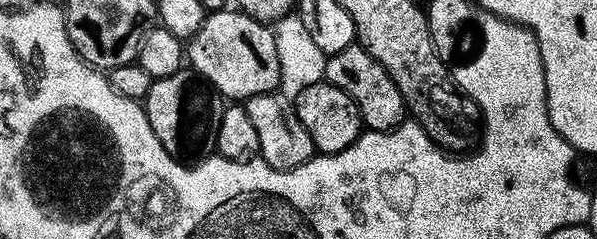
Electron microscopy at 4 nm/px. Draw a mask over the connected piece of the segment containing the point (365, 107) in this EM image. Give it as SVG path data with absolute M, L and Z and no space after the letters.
M358 42L328 56L324 74L326 83L337 86L337 90L345 90L345 94L353 98L359 117L363 119L364 129L372 132L391 132L404 123L408 115L407 104L403 101L401 90L397 90L397 82L389 78L385 66L381 66L381 62L370 56Z

